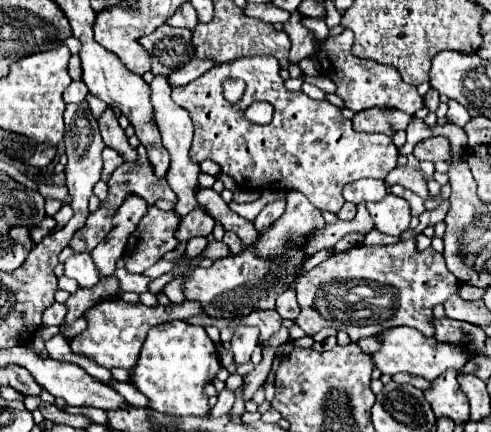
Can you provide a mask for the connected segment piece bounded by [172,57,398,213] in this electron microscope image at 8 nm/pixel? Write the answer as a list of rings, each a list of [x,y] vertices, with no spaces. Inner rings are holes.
[[[242,57],[240,61],[232,61],[232,65],[212,67],[196,81],[172,89],[172,101],[184,107],[194,121],[192,161],[200,163],[210,159],[218,163],[222,173],[236,179],[242,189],[298,189],[316,209],[338,213],[344,205],[344,185],[360,177],[386,179],[396,167],[398,149],[388,135],[358,133],[352,129],[352,121],[342,117],[338,107],[328,101],[314,101],[302,91],[288,91],[274,57]],[[224,77],[236,77],[246,83],[240,105],[232,105],[224,99]],[[254,101],[266,101],[274,107],[268,125],[258,125],[244,117],[244,111]]]

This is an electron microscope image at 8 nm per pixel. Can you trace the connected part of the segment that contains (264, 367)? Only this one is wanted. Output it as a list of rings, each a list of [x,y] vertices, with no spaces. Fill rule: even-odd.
[[[264,349],[262,351],[262,361],[256,365],[256,369],[244,377],[244,399],[252,399],[254,391],[268,379],[268,373],[270,373],[270,367],[272,367],[272,361],[274,361],[274,351],[272,349]]]

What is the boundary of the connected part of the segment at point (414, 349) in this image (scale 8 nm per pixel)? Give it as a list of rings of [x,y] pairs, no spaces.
[[[396,327],[396,329],[388,329],[382,333],[382,347],[378,353],[372,355],[374,365],[388,375],[396,375],[396,373],[414,373],[420,375],[428,381],[434,381],[436,377],[440,377],[444,371],[454,369],[460,371],[466,361],[470,361],[474,357],[474,353],[470,353],[468,349],[460,347],[460,345],[450,345],[450,343],[440,343],[434,337],[426,337],[416,329],[408,329],[408,327]]]

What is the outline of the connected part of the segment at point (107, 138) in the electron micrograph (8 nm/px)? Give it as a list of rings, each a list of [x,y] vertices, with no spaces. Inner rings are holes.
[[[106,107],[106,111],[98,119],[102,139],[108,147],[116,149],[126,161],[136,161],[136,149],[128,145],[128,139],[124,135],[124,129],[118,125],[118,119],[112,111],[112,107]]]

